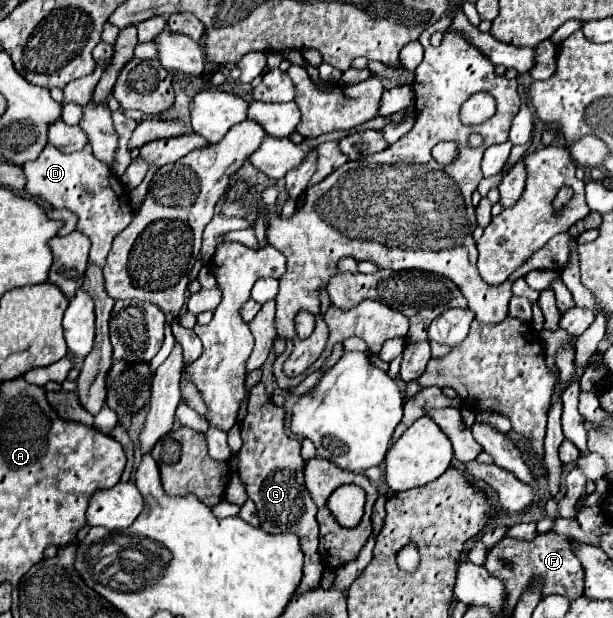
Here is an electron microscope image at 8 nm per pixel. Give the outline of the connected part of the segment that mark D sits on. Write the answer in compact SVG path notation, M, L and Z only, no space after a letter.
M46 145L38 159L28 161L22 165L26 175L26 193L32 197L42 197L52 207L66 207L72 213L78 215L78 231L84 233L92 241L90 249L90 263L98 265L100 269L106 265L106 251L110 251L112 239L124 231L132 219L134 211L128 199L128 191L124 187L122 195L122 183L106 165L102 165L90 145L82 151L74 153L62 153L54 145Z

